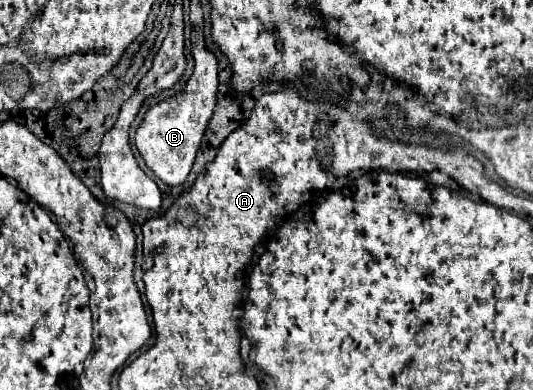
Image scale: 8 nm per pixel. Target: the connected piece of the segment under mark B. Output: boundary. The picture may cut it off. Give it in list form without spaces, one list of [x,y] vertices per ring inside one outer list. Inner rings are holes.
[[[193,22],[193,56],[195,56],[195,70],[187,82],[187,88],[177,96],[149,108],[143,124],[135,134],[135,144],[145,160],[145,164],[169,186],[179,186],[185,182],[193,160],[199,152],[203,134],[209,126],[217,104],[217,56],[205,48],[203,40],[203,22]]]

